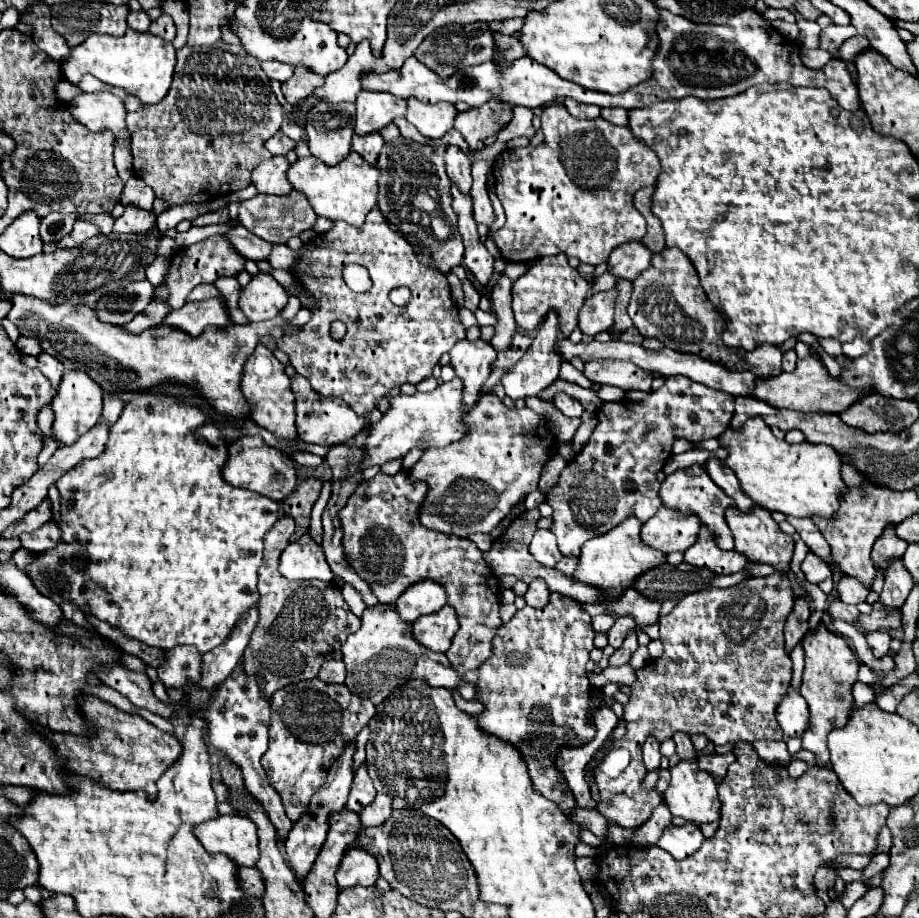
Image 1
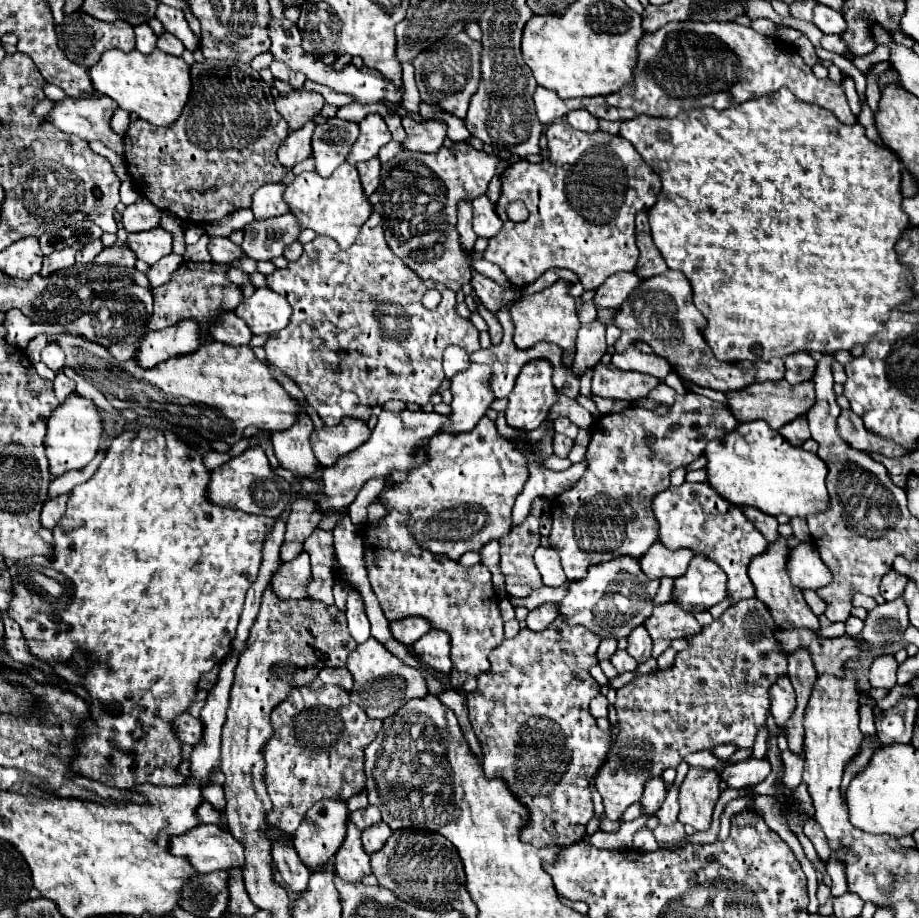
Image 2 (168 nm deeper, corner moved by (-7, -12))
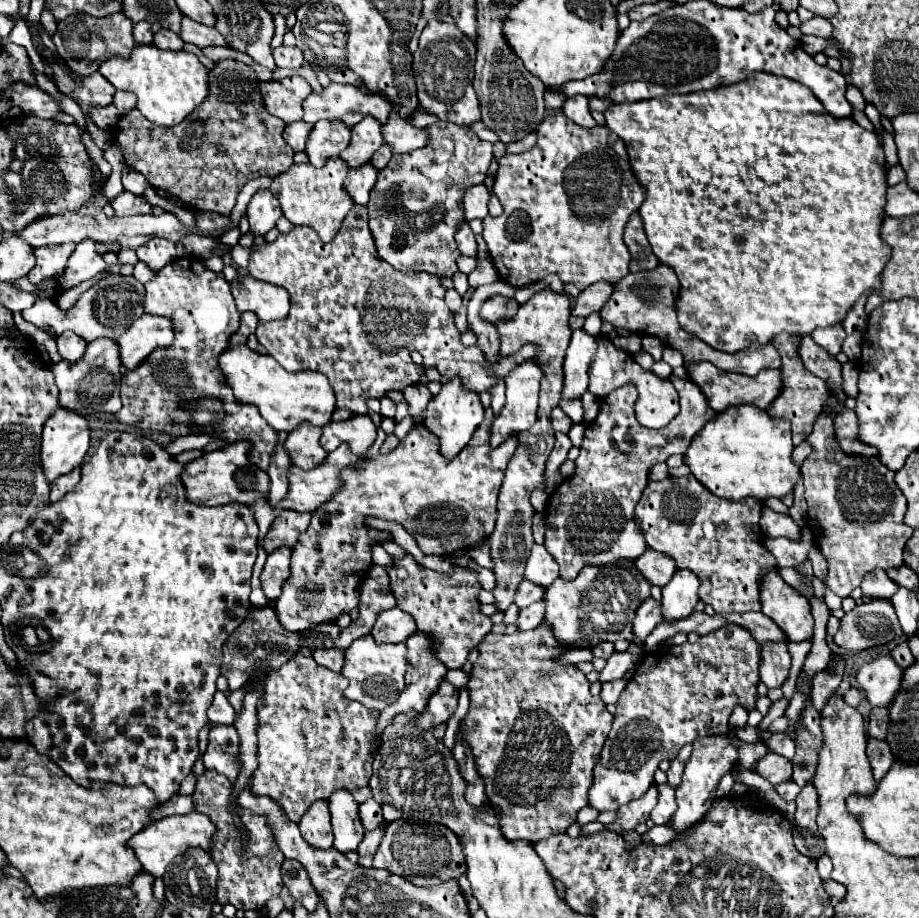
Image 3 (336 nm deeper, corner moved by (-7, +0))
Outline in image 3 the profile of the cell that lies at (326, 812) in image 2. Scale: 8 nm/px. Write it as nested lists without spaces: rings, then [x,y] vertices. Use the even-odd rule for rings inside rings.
[[[314,801],[308,811],[302,815],[298,823],[302,837],[306,843],[318,849],[330,849],[332,847],[332,825],[330,825],[330,809],[328,801]]]

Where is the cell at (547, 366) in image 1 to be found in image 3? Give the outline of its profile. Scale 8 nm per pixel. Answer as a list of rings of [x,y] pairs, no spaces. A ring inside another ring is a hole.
[[[534,359],[524,361],[506,377],[506,405],[492,421],[492,447],[514,433],[530,429],[536,423],[542,377],[542,367]]]

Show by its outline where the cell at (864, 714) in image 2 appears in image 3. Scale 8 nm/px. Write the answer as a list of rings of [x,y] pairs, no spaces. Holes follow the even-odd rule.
[[[868,737],[868,759],[872,763],[872,771],[874,771],[874,779],[878,781],[882,773],[886,773],[890,769],[890,763],[894,761],[892,757],[892,749],[886,741]]]

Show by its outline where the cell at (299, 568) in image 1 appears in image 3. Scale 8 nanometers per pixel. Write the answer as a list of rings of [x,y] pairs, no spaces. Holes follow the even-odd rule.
[[[278,547],[266,559],[260,581],[262,581],[262,589],[268,597],[268,601],[274,601],[280,597],[282,585],[290,577],[290,555],[292,555],[290,547]]]

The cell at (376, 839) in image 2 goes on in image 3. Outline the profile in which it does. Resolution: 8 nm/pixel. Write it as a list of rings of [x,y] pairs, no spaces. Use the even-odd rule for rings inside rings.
[[[378,825],[374,831],[366,831],[364,839],[358,847],[358,855],[360,855],[360,865],[362,867],[372,867],[372,855],[376,853],[380,841],[384,839],[384,825]]]

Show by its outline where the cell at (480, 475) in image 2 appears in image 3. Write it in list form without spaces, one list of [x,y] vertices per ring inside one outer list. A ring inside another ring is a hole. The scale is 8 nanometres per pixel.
[[[484,419],[474,431],[470,443],[452,459],[440,453],[436,435],[424,427],[414,425],[410,433],[390,455],[378,455],[362,463],[362,471],[346,471],[346,487],[312,513],[308,529],[298,537],[294,545],[290,579],[284,583],[282,595],[276,599],[276,615],[284,629],[304,631],[314,623],[336,621],[346,611],[350,613],[358,605],[356,585],[340,583],[342,579],[362,579],[370,569],[370,543],[384,541],[390,535],[384,531],[372,531],[364,525],[368,515],[398,521],[416,539],[418,547],[426,555],[452,555],[454,551],[468,549],[494,531],[498,515],[498,494],[510,457],[518,449],[518,439],[508,437],[496,449],[490,447],[490,421]],[[472,511],[488,515],[490,523],[476,529],[476,517],[464,517]]]

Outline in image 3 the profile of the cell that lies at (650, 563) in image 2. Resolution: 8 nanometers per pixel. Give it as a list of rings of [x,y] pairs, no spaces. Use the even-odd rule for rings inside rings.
[[[646,549],[634,561],[634,565],[638,567],[638,571],[646,579],[650,579],[652,585],[660,585],[660,587],[664,587],[672,579],[672,575],[676,571],[676,563],[674,563],[674,559],[670,555],[660,553],[660,551],[652,551],[652,549]]]

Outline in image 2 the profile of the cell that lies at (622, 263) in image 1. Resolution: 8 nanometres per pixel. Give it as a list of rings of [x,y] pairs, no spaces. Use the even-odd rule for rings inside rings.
[[[616,273],[610,279],[606,279],[606,283],[602,283],[602,287],[596,289],[594,305],[598,309],[602,309],[602,307],[618,309],[638,283],[640,283],[640,279],[636,273]]]

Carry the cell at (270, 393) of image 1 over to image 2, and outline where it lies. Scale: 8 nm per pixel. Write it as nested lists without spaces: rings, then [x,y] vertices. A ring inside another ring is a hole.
[[[302,415],[290,429],[272,433],[276,459],[284,469],[292,471],[300,479],[312,477],[312,473],[320,467],[310,447],[310,431],[314,431],[314,425],[308,415]]]

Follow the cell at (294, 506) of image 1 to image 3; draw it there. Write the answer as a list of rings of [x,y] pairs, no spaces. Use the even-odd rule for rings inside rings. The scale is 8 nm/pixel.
[[[290,509],[282,511],[274,519],[268,535],[264,537],[264,543],[262,543],[264,549],[268,553],[272,553],[274,549],[278,549],[282,545],[294,547],[294,543],[298,541],[298,535],[302,531],[306,531],[306,527],[310,523],[310,517],[312,517],[310,513],[298,513],[298,511],[290,511]]]

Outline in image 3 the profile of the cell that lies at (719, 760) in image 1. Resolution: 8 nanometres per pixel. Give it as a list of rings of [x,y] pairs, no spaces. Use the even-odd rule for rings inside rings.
[[[768,753],[754,763],[754,771],[772,785],[778,785],[790,777],[790,761],[776,753]]]

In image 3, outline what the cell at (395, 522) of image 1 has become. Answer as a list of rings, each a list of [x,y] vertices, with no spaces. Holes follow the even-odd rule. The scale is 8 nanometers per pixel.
[[[410,553],[402,559],[394,559],[394,565],[384,567],[390,577],[390,591],[396,597],[396,607],[410,613],[416,619],[418,631],[428,633],[438,649],[438,659],[448,669],[462,669],[468,653],[492,631],[492,619],[480,611],[480,581],[478,573],[460,565],[454,565],[452,573],[438,573],[422,567]]]

